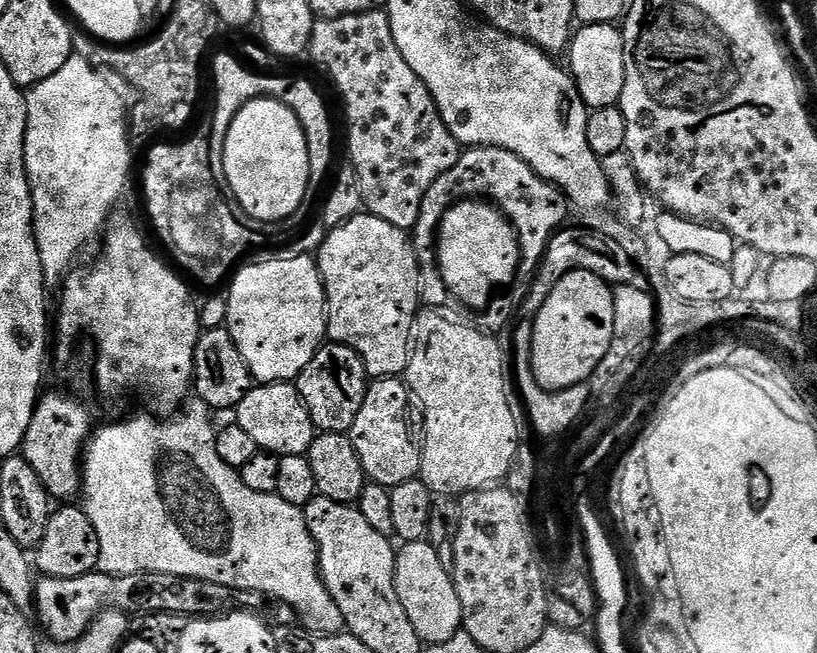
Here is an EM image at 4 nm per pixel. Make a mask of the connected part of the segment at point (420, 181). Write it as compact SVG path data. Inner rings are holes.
M387 11L355 12L349 16L330 16L317 19L310 38L308 52L328 71L329 78L336 83L336 88L340 91L341 98L344 99L344 112L348 115L347 159L358 174L358 186L362 190L362 205L366 209L367 215L382 218L382 222L390 222L390 226L395 228L411 230L414 222L418 222L418 210L422 206L422 198L426 196L426 190L430 190L430 186L434 186L434 182L438 178L442 178L442 174L446 174L446 170L450 170L450 166L454 166L454 162L458 162L462 145L456 141L454 134L450 134L446 122L442 122L442 118L438 114L438 106L434 102L430 90L422 82L422 78L418 78L418 74L414 74L414 70L410 70L406 58L402 58L402 50L398 50L398 46L394 42L394 34L390 30Z

